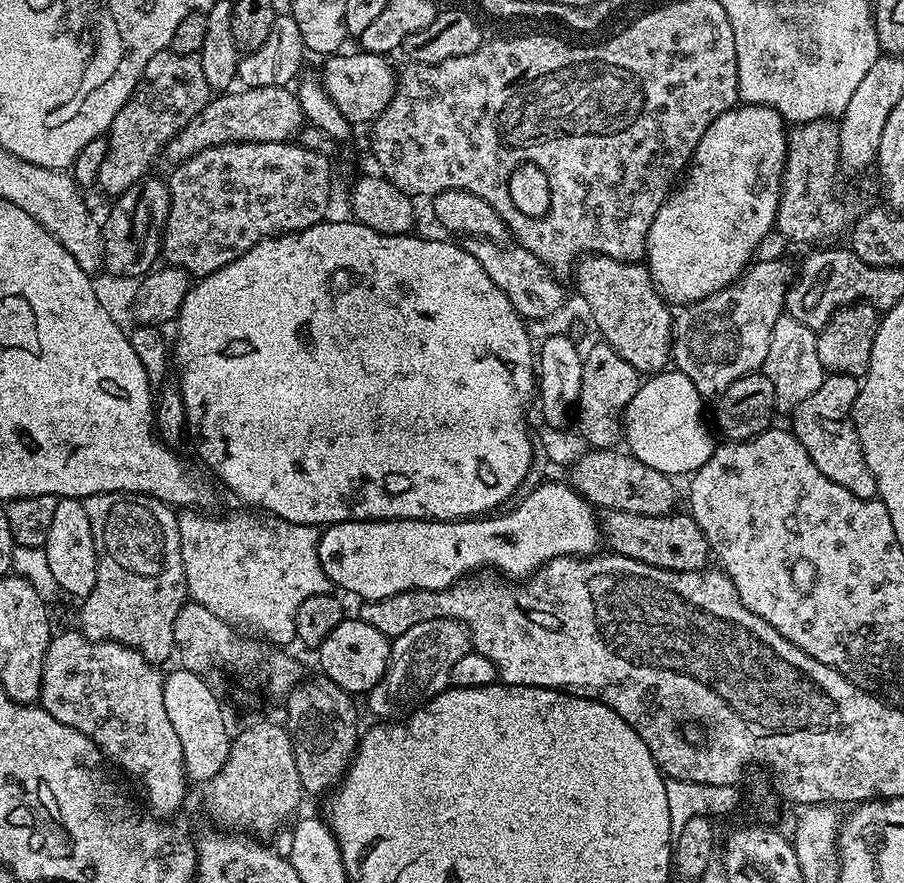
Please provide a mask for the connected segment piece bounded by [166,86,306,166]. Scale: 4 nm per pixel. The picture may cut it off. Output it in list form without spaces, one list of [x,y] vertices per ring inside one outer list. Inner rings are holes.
[[[266,86],[265,88],[245,88],[228,90],[217,98],[209,99],[205,108],[169,142],[166,149],[169,165],[175,166],[188,160],[207,148],[221,148],[224,144],[249,144],[250,142],[291,141],[304,127],[306,121],[302,106],[291,87]]]

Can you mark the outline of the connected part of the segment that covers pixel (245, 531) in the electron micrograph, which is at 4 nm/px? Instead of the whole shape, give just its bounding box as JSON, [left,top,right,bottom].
[177,510,330,646]

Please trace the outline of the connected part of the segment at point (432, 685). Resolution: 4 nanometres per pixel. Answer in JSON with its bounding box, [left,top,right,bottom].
[366,618,469,722]

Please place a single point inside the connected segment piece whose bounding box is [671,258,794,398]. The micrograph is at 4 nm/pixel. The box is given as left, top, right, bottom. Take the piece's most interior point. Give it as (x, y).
(716, 340)

